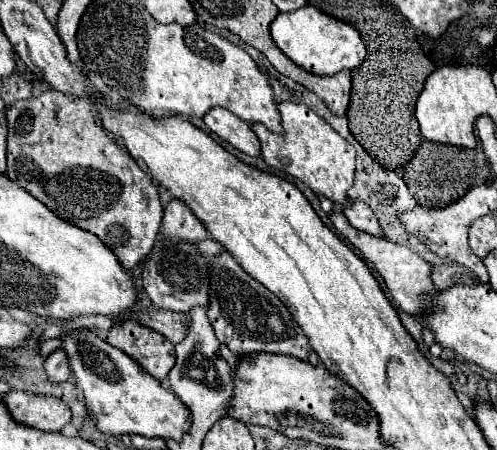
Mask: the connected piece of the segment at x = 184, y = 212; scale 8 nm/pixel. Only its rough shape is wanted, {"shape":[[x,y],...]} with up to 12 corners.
{"shape":[[180,200],[164,210],[160,234],[172,242],[210,238],[202,222]]}

